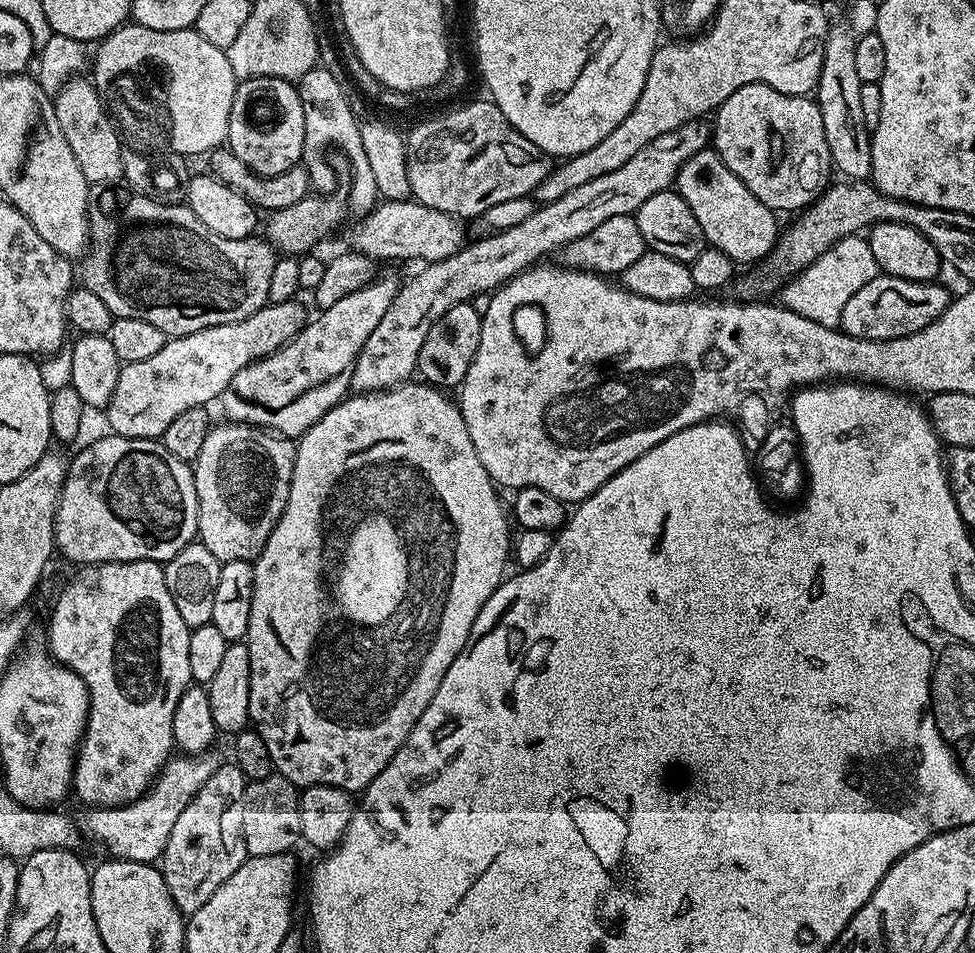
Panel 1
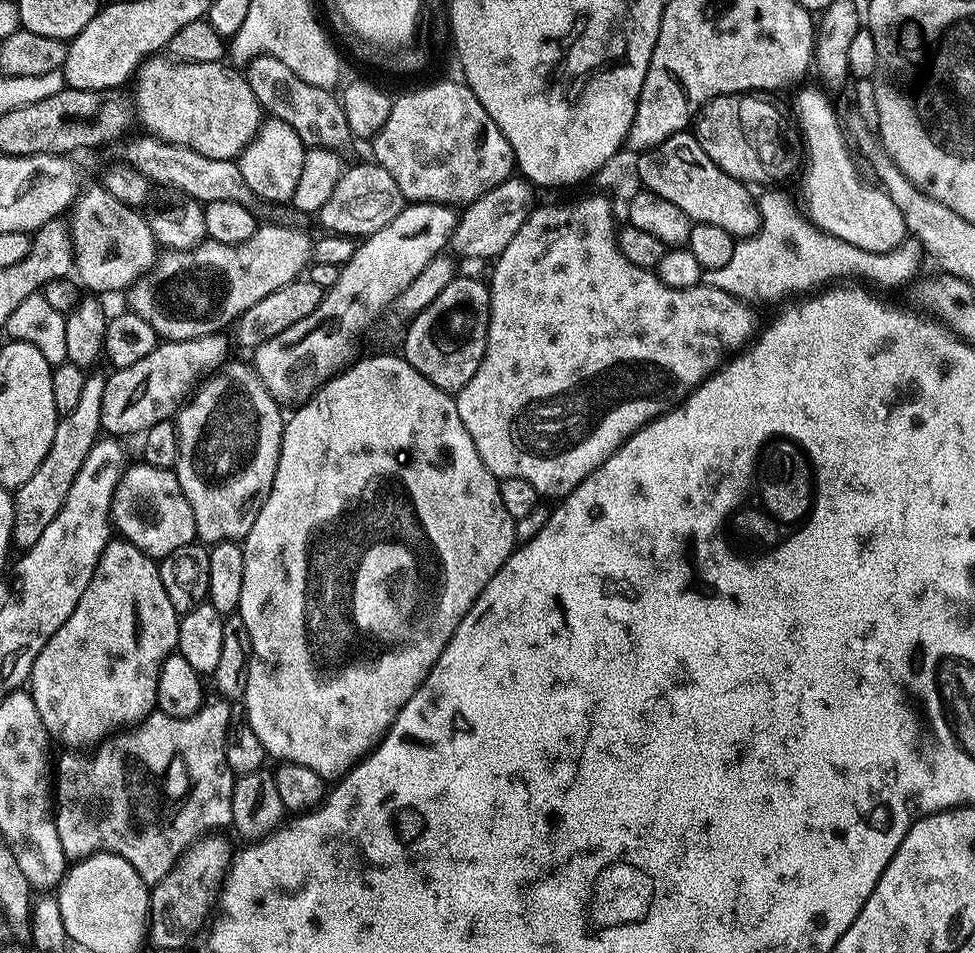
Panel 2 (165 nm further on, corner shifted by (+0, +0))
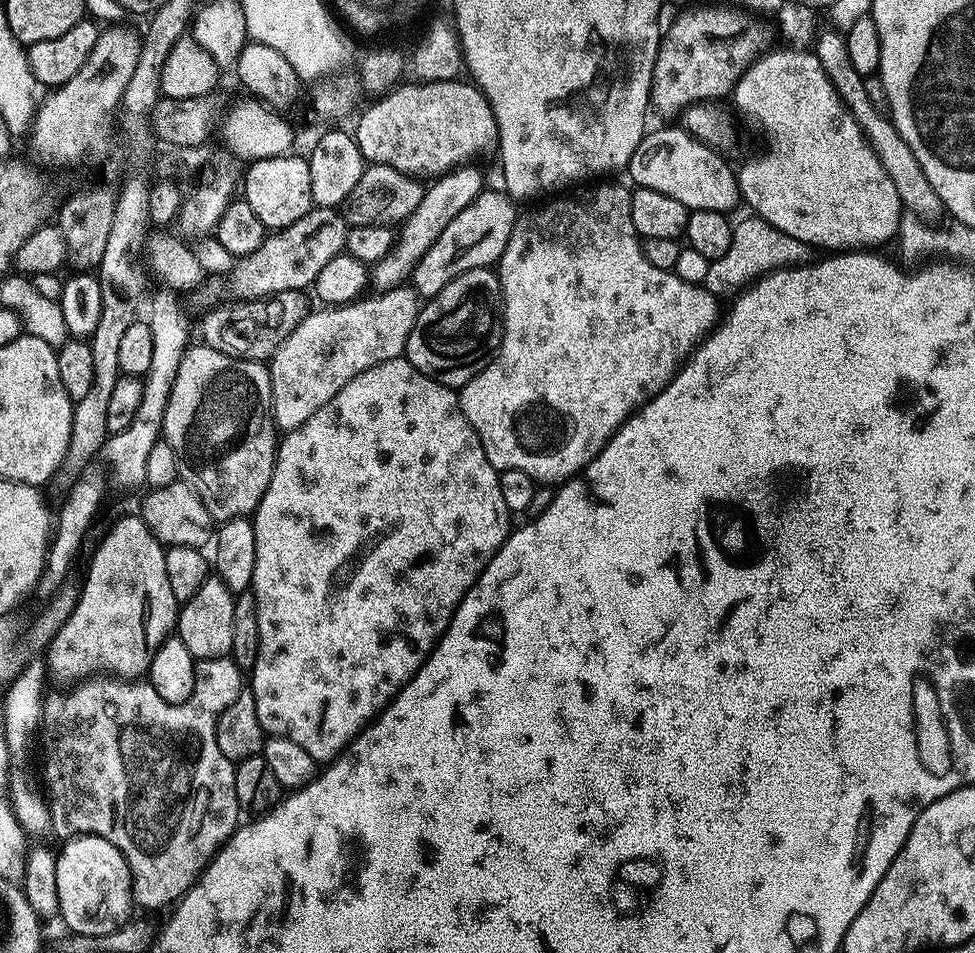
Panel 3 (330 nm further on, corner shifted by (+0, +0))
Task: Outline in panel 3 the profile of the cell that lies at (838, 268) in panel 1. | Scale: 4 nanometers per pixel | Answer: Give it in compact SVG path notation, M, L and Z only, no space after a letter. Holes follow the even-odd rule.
M747 219L735 221L730 250L726 250L726 254L722 254L722 258L709 263L703 287L713 294L721 294L720 292L726 291L727 288L743 289L769 272L775 272L778 268L795 266L809 259L809 245L774 230L772 226L765 224L762 220Z

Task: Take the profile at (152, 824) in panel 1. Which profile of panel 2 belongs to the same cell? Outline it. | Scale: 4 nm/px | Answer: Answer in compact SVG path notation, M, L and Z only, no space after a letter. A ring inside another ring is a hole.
M216 698L213 704L212 701L205 703L204 707L199 708L190 718L174 718L156 710L131 730L117 735L111 742L103 743L98 750L100 753L93 760L87 760L84 757L87 755L84 754L64 754L68 756L58 760L54 768L54 811L58 826L58 842L62 842L62 850L66 859L70 862L79 862L96 852L109 852L115 856L126 858L126 862L130 862L130 866L134 866L134 870L138 870L144 883L151 886L162 878L166 878L166 874L170 874L170 870L179 862L180 855L189 848L193 841L207 833L204 832L207 828L225 827L227 829L232 823L232 795L236 785L236 777L232 775L230 766L226 762L226 738L230 721L233 719L233 717L231 718L232 708L233 705L229 701Z

